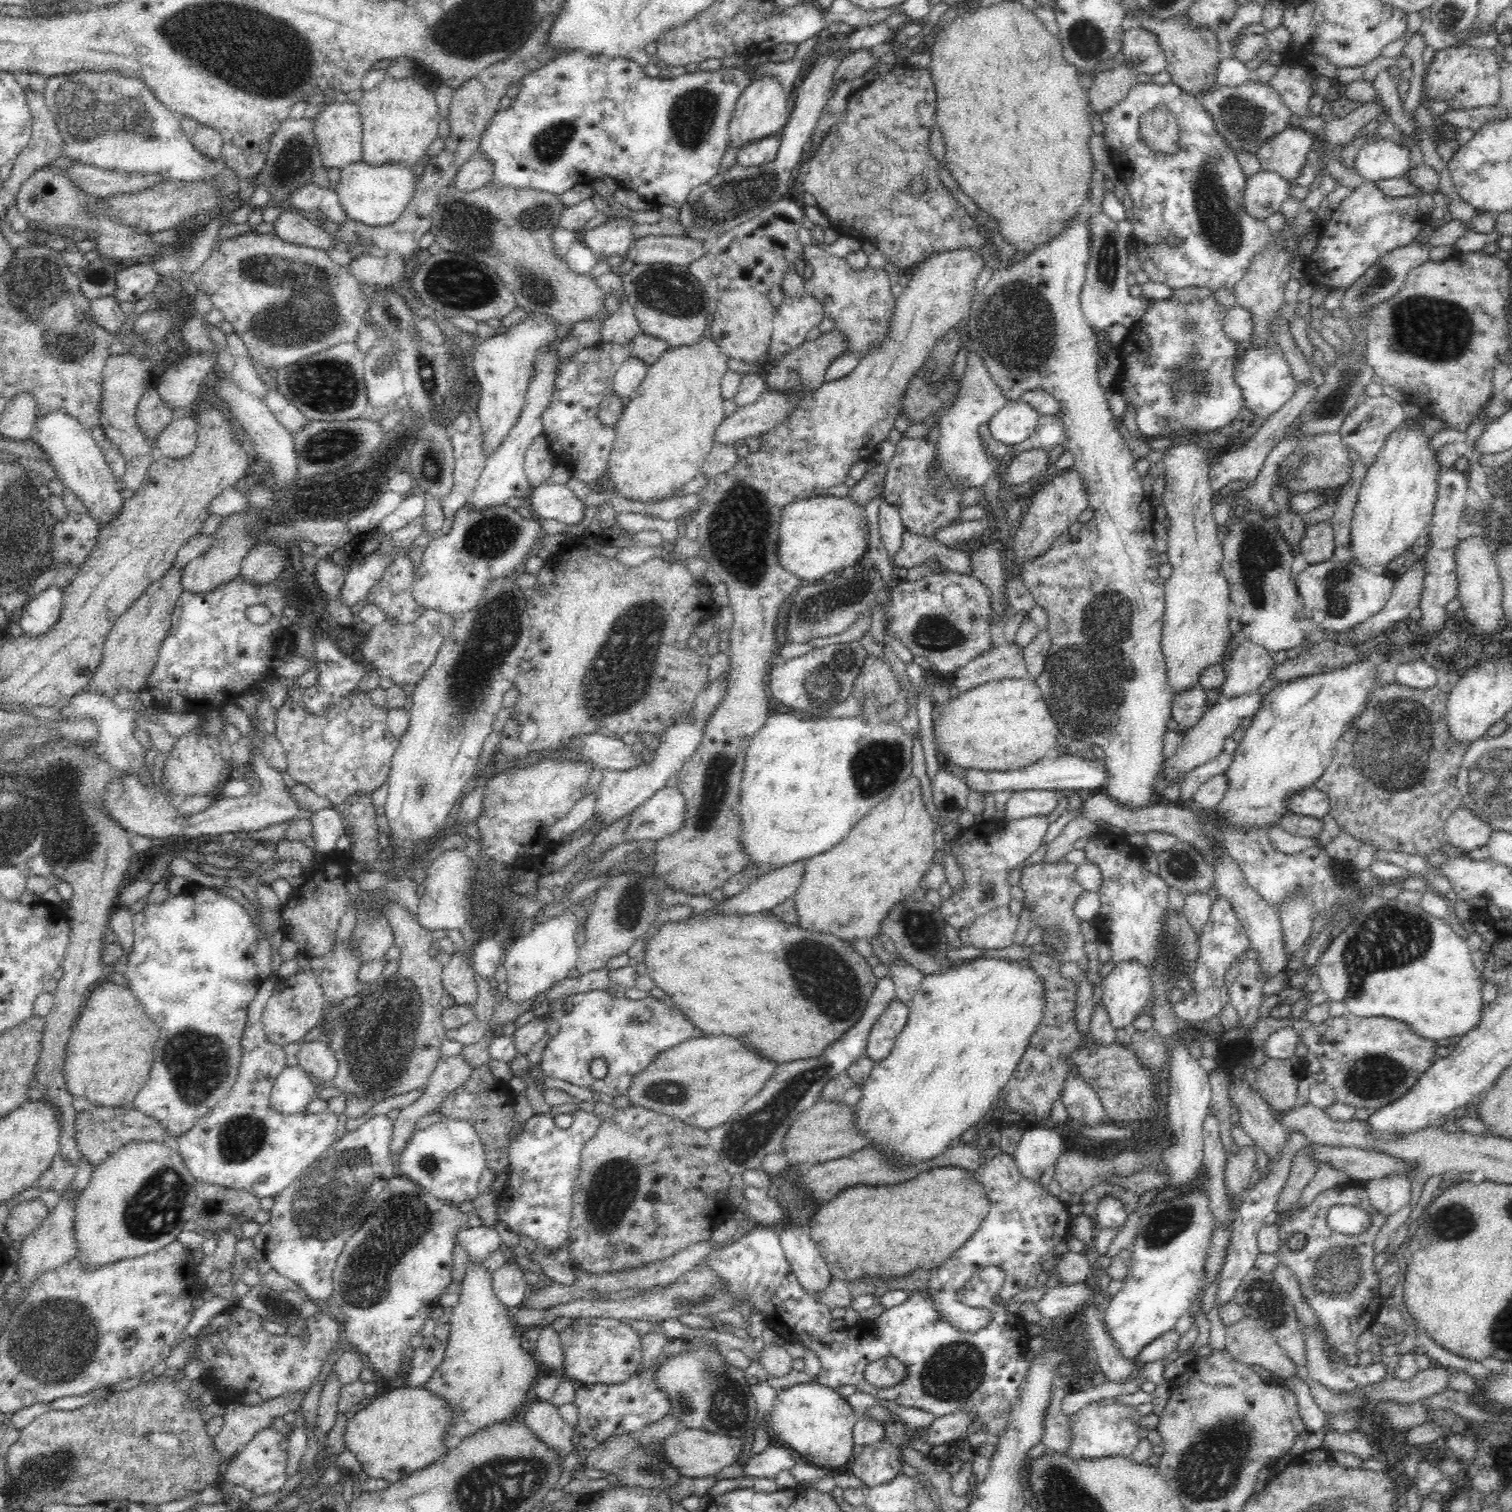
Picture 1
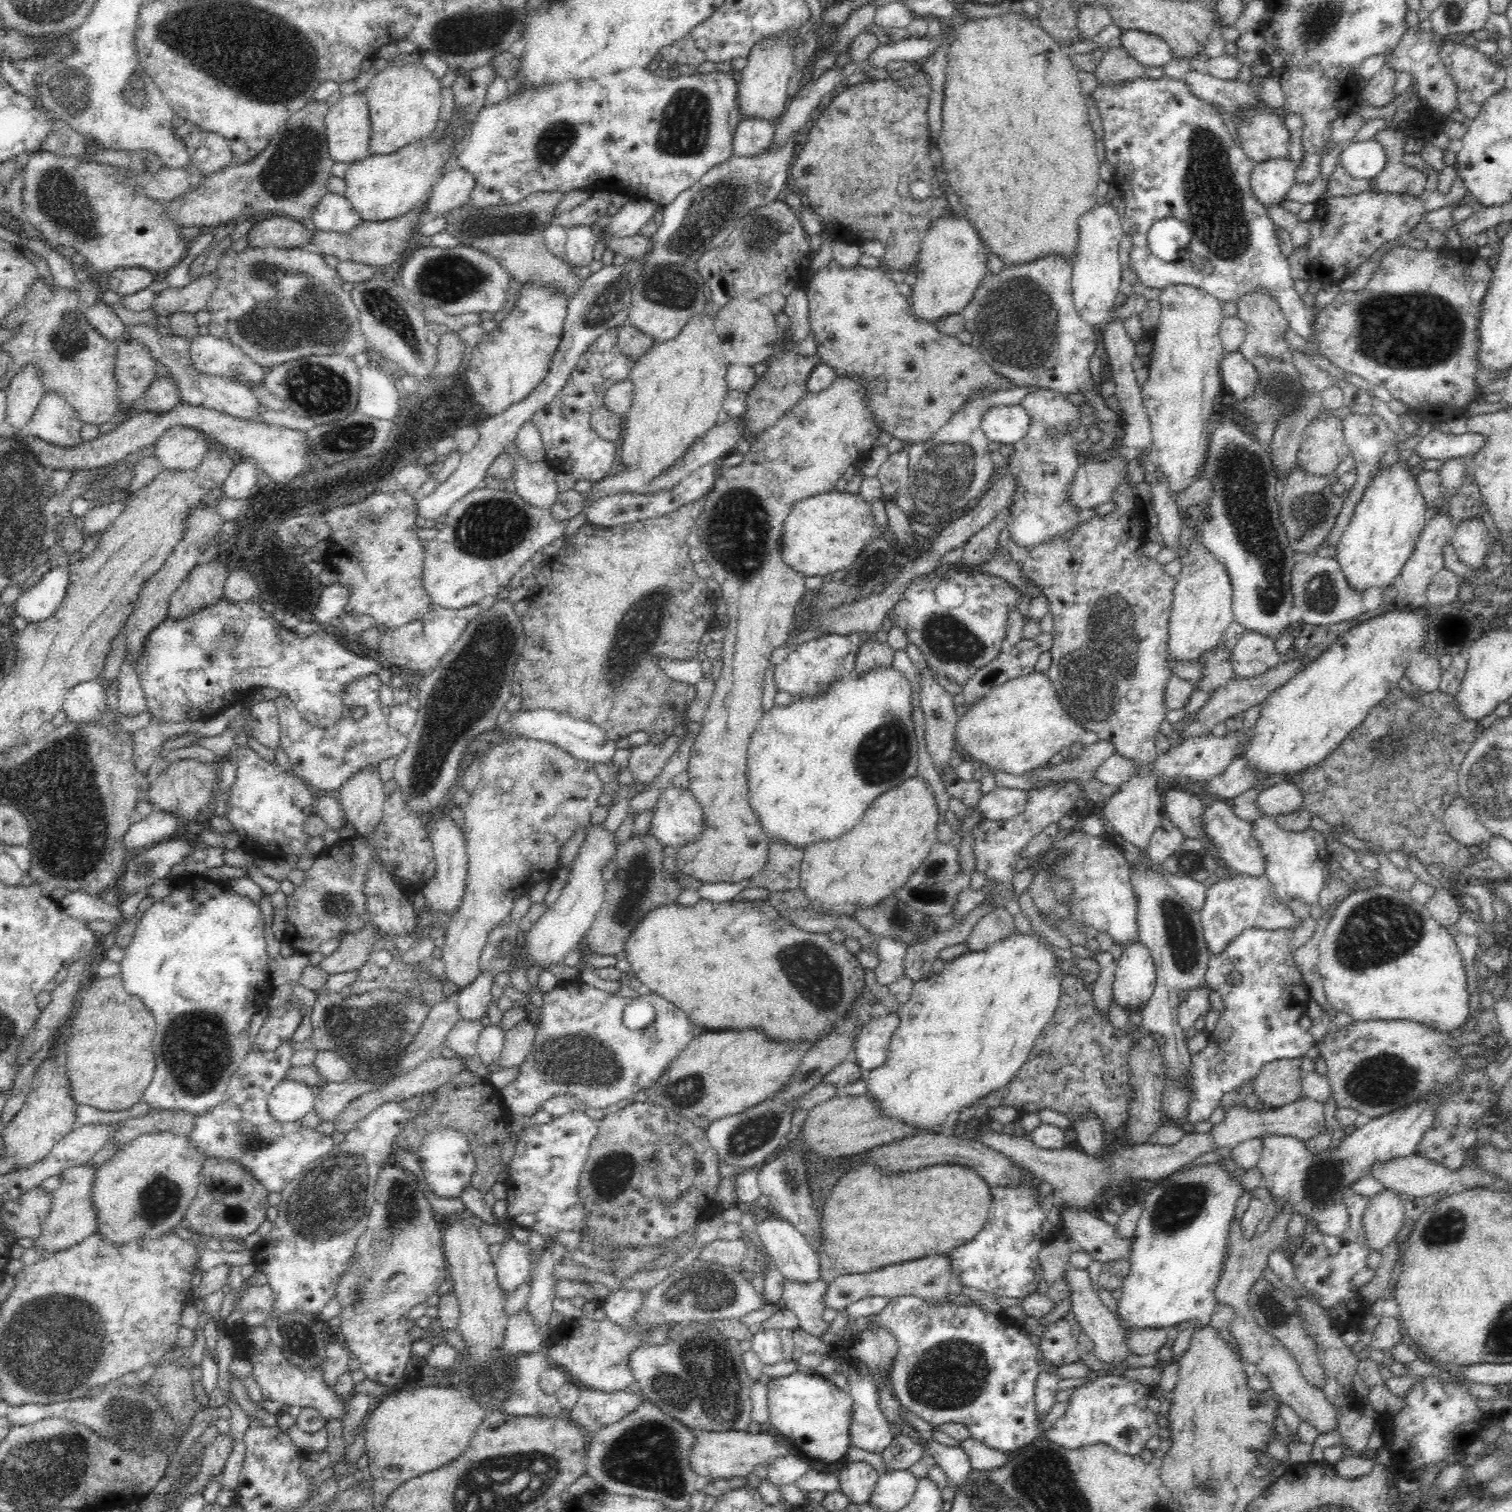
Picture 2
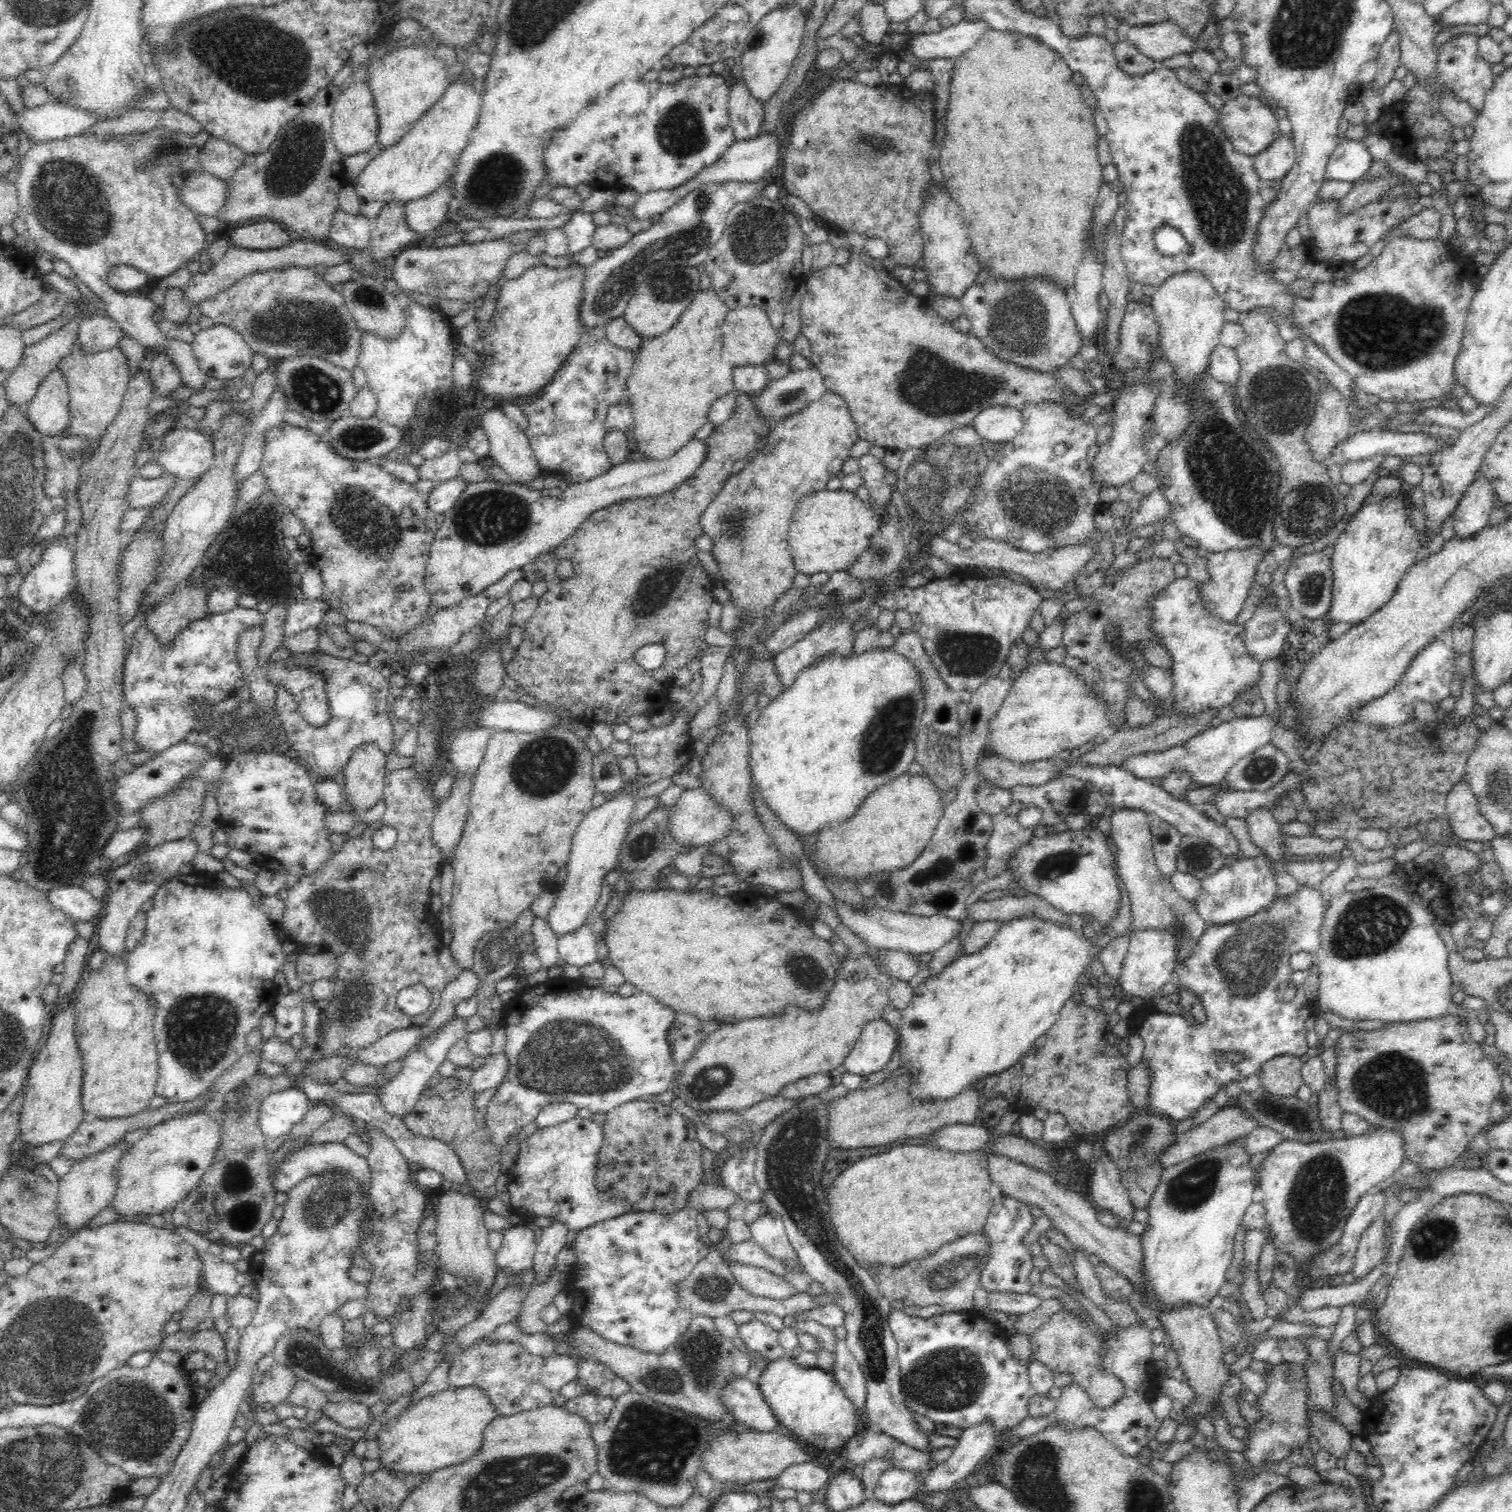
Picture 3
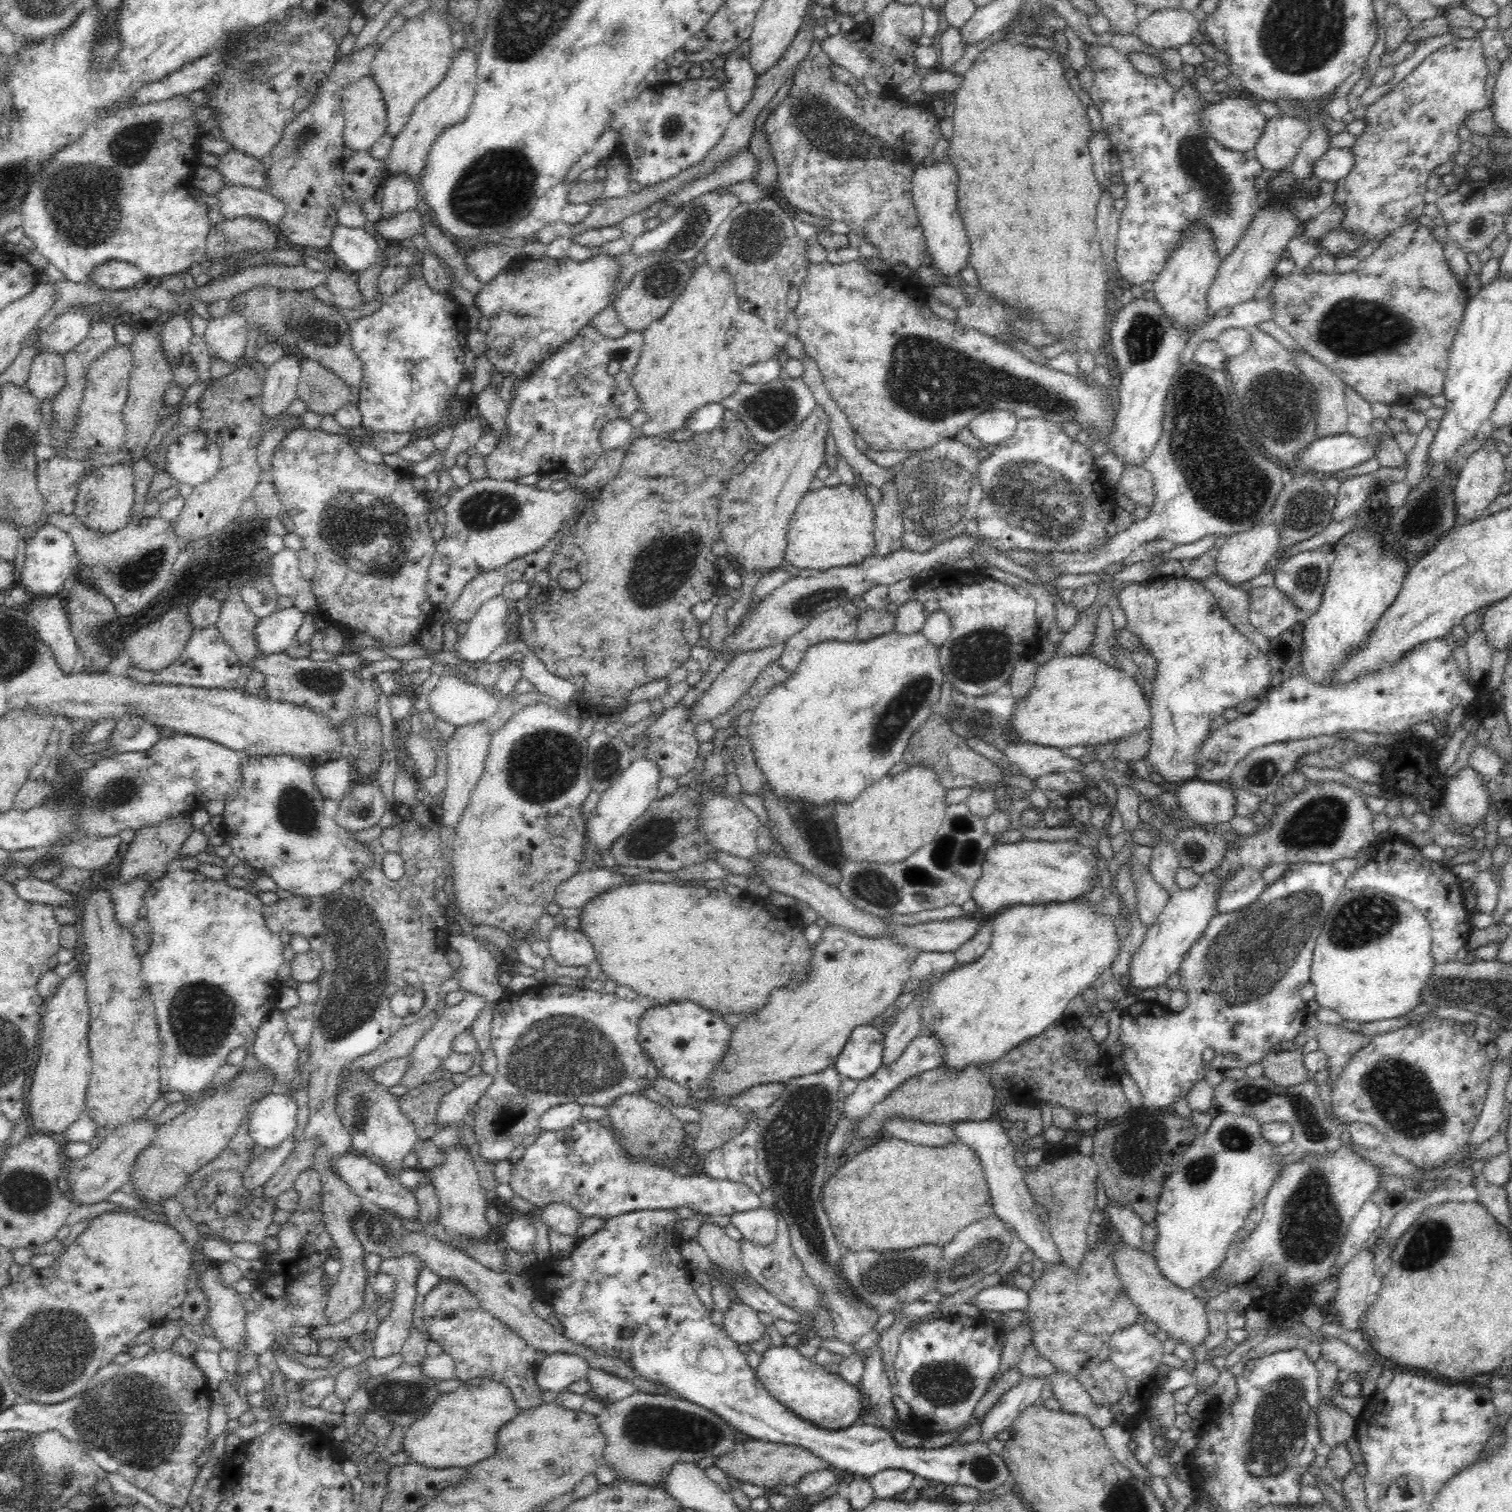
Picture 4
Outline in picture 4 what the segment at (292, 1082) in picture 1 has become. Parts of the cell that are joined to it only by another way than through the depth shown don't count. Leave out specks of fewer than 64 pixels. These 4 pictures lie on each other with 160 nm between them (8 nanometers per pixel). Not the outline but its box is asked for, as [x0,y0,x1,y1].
[248,1091,296,1150]

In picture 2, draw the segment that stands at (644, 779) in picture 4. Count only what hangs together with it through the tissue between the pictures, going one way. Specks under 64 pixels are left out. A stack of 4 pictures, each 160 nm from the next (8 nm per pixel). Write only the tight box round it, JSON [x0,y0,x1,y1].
[514,822,618,968]

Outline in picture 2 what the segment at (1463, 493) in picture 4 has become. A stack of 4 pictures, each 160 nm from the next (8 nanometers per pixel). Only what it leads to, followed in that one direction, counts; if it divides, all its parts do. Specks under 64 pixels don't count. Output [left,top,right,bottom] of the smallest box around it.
[1450,516,1490,568]

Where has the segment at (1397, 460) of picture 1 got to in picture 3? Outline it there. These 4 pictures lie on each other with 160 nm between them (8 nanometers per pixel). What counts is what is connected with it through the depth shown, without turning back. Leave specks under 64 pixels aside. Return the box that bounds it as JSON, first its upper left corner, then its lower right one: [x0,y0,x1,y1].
[1324,490,1424,630]

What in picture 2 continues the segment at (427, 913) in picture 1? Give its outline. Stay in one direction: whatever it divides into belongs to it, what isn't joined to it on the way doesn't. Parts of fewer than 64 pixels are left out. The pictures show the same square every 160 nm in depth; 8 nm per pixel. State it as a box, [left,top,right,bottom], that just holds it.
[421,814,468,916]

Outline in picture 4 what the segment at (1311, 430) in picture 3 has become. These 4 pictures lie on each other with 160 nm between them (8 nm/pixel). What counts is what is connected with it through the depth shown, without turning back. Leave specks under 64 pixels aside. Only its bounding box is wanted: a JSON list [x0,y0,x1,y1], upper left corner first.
[1292,348,1347,437]

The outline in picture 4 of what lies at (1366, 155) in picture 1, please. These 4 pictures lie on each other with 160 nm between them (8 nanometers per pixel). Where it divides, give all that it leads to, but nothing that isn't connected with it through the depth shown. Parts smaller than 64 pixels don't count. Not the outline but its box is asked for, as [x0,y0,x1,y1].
[1312,148,1354,182]

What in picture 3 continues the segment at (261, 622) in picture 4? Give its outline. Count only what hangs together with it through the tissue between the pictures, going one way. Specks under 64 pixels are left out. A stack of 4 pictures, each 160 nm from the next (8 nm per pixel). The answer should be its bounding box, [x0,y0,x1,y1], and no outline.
[283,600,328,638]

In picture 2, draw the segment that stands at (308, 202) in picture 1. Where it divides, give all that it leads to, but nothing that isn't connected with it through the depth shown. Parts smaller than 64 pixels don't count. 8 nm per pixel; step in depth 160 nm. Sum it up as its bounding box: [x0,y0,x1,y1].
[311,193,363,232]

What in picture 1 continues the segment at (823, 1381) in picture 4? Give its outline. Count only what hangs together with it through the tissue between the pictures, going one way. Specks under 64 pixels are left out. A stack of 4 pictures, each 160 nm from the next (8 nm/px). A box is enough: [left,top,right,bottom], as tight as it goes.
[768,1379,856,1469]

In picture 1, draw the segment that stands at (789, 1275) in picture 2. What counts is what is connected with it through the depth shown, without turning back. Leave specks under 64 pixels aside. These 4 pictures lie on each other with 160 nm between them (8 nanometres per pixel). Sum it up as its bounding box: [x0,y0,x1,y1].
[775,1228,831,1293]

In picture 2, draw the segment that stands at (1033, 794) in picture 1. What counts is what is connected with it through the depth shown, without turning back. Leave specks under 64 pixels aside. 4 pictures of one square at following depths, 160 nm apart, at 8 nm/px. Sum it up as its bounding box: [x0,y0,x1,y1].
[977,786,1029,820]

